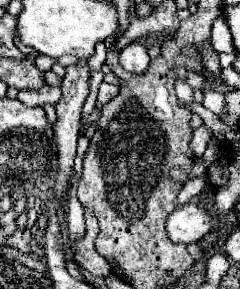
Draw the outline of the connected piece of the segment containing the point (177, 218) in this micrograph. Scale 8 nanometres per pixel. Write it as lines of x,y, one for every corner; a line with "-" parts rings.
188,202
176,208
166,220
166,234
176,244
192,244
214,230
214,218
208,214
204,204

